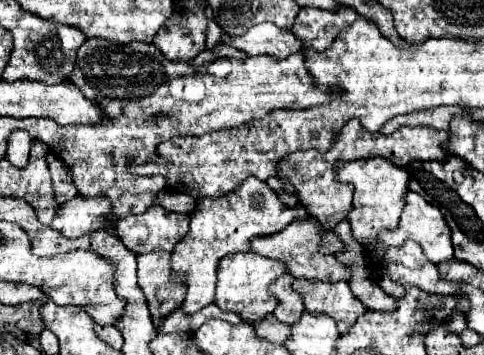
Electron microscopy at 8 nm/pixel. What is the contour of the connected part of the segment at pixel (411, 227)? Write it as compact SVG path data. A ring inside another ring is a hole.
M407 192L405 194L405 208L401 214L401 222L395 230L387 232L383 230L379 234L379 240L383 244L393 244L393 246L401 246L405 240L415 240L417 244L421 244L423 254L427 256L427 260L439 264L439 262L447 262L453 258L453 244L451 244L451 228L447 226L447 220L443 218L443 212L437 210L437 206L431 206L423 196L415 194L415 192Z

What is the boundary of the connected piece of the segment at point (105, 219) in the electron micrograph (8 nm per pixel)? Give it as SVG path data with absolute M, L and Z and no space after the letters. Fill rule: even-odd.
M79 198L61 204L59 214L51 222L51 228L59 230L67 238L79 238L99 228L115 228L115 214L111 214L109 198Z

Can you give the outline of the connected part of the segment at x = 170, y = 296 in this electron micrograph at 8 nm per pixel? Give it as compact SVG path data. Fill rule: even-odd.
M151 252L139 254L139 288L147 298L147 306L155 326L167 316L171 310L179 308L185 300L185 284L173 282L173 268L171 268L171 254L169 252Z

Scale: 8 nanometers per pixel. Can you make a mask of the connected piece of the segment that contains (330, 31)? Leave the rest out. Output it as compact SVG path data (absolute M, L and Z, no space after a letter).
M301 8L291 32L295 34L295 38L301 40L303 48L313 48L323 52L331 46L331 42L343 28L355 22L355 18L357 18L357 12L351 8L341 8L339 12Z

